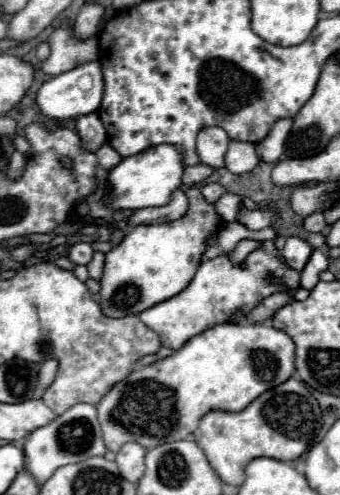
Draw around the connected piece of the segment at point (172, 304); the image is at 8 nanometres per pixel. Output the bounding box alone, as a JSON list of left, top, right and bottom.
[139,241,299,351]

